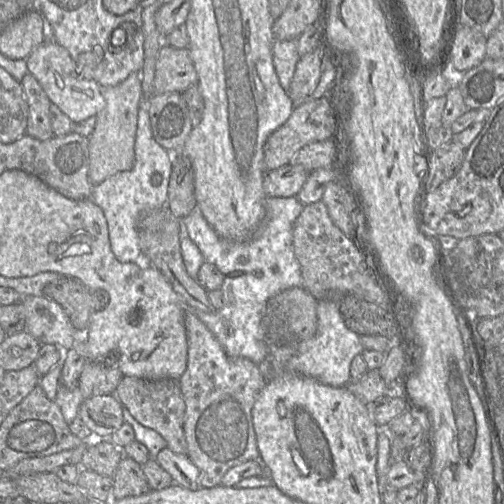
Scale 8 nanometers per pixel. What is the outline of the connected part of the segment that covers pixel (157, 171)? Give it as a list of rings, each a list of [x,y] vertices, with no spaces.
[[[143,93],[138,110],[134,150],[133,168],[128,171],[120,171],[95,185],[90,197],[104,213],[112,252],[120,262],[124,263],[136,262],[141,253],[136,228],[139,215],[143,211],[166,206],[173,165],[173,153],[161,147],[152,135],[149,114],[144,107]]]

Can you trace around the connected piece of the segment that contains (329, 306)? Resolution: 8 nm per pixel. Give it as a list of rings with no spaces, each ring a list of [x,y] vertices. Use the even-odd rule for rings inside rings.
[[[318,300],[317,320],[316,334],[312,338],[296,344],[295,354],[288,366],[323,384],[333,387],[345,386],[351,381],[350,366],[352,360],[364,350],[360,336],[347,328],[339,310],[339,301]]]

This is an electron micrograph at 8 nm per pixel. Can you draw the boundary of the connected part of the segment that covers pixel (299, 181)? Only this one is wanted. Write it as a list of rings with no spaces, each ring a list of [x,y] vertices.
[[[292,162],[276,170],[266,172],[263,180],[264,193],[266,197],[296,196],[309,173],[301,165]]]

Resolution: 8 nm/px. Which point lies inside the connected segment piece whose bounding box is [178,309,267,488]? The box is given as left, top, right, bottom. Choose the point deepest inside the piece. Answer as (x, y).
(219, 391)

